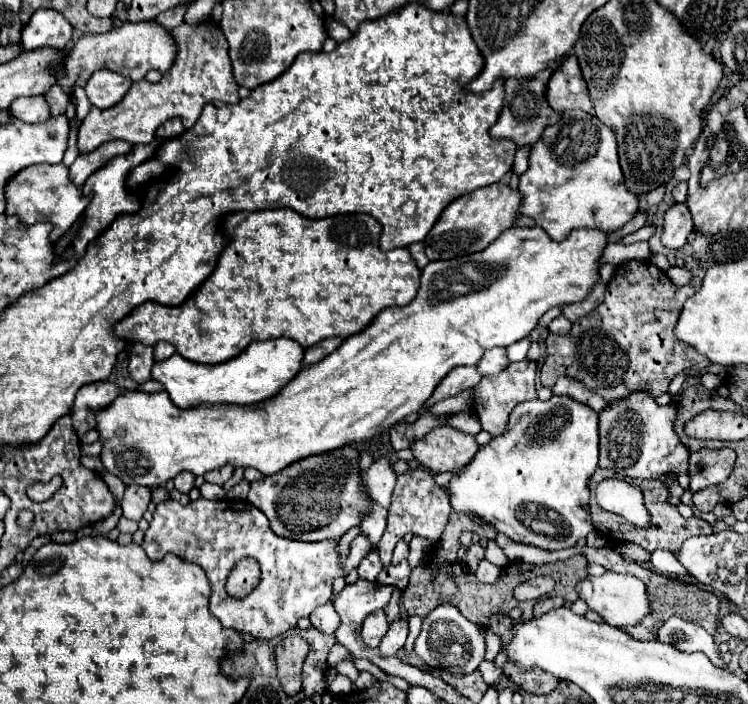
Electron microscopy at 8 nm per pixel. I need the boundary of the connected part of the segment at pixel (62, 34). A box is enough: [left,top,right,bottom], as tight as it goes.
[22,8,72,50]

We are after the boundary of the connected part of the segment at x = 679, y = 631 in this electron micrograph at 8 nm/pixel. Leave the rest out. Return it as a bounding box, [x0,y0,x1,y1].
[658,616,726,668]

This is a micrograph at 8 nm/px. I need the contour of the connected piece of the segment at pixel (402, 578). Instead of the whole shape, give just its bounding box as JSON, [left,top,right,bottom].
[378,560,410,590]

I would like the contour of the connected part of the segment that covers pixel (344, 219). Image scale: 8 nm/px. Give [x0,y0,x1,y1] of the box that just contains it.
[114,208,420,364]

